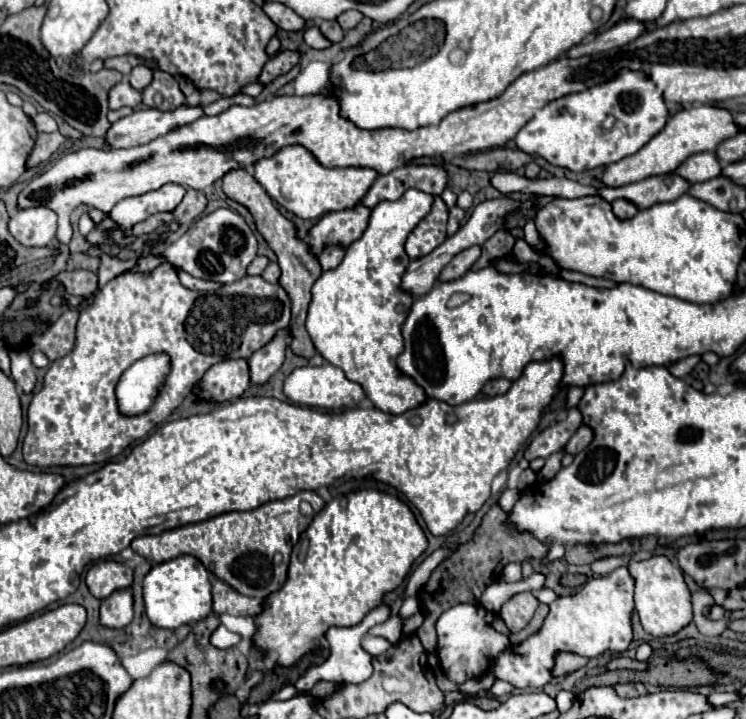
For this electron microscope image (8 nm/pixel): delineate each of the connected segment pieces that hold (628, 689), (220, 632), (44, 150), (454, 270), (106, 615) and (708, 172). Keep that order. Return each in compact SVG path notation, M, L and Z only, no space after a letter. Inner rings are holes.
M642 682L614 684L612 688L614 688L614 690L616 690L616 694L618 694L618 696L622 696L622 698L634 698L634 696L642 696L642 694L646 694L646 692L648 692L648 690L646 690L646 686L644 686Z
M222 624L216 628L216 632L212 632L212 646L216 648L232 648L240 642L240 634L228 632Z
M60 132L38 134L38 138L36 138L36 146L34 146L34 150L32 150L32 154L30 154L28 162L26 162L26 168L32 170L32 168L36 168L38 164L46 162L46 160L58 150L58 146L60 146L64 140L66 140L66 136L60 134Z
M480 246L466 248L464 252L456 254L456 256L452 258L452 262L440 272L440 280L456 280L456 278L464 276L478 258L480 258Z
M118 590L100 606L100 624L106 628L124 628L132 622L132 592Z
M714 152L692 154L690 158L686 158L686 162L682 162L676 168L676 174L686 178L690 184L712 180L712 178L720 176L720 172L722 172L722 164L720 164L720 160L716 160Z

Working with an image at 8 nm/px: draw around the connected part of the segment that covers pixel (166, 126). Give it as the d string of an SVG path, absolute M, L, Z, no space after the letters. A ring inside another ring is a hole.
M180 106L174 112L160 112L156 108L136 110L126 118L120 118L106 132L106 146L110 148L132 148L148 144L154 138L170 132L172 128L190 124L204 116L200 106Z

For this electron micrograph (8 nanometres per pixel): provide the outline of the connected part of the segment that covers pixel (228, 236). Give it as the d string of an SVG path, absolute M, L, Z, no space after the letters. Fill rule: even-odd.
M218 208L216 212L198 220L188 232L174 240L166 250L166 258L178 270L184 270L196 278L214 280L222 284L232 284L246 274L248 264L256 258L256 236L244 222L244 218L228 208Z

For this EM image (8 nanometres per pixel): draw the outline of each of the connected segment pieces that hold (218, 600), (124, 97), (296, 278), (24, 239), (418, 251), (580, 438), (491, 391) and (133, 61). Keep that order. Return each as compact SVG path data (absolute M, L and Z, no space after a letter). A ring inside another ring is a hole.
M302 490L284 500L262 504L250 512L228 512L198 524L162 532L158 536L140 536L130 546L134 552L154 562L166 562L180 554L196 556L210 574L214 614L228 612L232 616L256 616L262 610L264 598L284 584L294 544L312 522L312 516L318 514L324 506L326 502L316 492ZM302 502L312 506L310 516L300 512ZM276 554L282 554L284 558L280 564L276 562Z
M128 80L118 82L112 90L110 90L110 110L118 110L122 106L130 106L130 108L138 108L142 104L142 92L134 90Z
M232 170L232 172L228 172L228 174L224 176L222 182L224 182L222 188L224 188L226 196L232 198L232 200L236 200L236 202L240 202L240 204L244 204L244 206L252 212L252 216L256 218L258 230L262 232L262 236L266 238L266 242L270 244L270 248L276 252L278 264L280 264L280 270L282 270L280 286L288 292L288 296L290 296L290 300L292 300L292 322L290 322L292 344L290 344L290 346L292 346L294 354L304 356L304 358L312 358L312 356L316 354L316 348L314 348L314 344L312 344L312 340L310 340L310 336L308 336L308 330L306 330L306 312L308 312L308 304L310 304L310 300L312 300L312 294L310 294L312 284L314 284L314 282L320 278L320 274L322 274L318 260L310 254L308 244L296 240L296 236L294 236L294 230L296 230L294 224L292 224L290 220L286 220L286 218L274 208L274 204L272 204L270 196L266 194L266 190L256 182L256 178L254 178L250 172L246 172L246 170Z
M44 206L24 208L10 218L8 230L24 246L48 246L56 236L56 214Z
M434 196L432 210L428 216L410 232L406 240L406 254L410 260L430 254L436 246L446 240L446 222L448 222L448 206L442 202L440 196Z
M580 426L578 432L568 440L564 452L568 452L568 454L578 454L578 452L582 452L590 442L592 442L592 430L590 430L588 426Z
M496 378L496 380L490 380L488 384L484 384L482 392L484 392L486 396L502 396L504 392L508 392L510 384L512 384L512 382L506 380L506 378Z
M118 56L118 58L106 58L106 60L104 60L104 68L118 70L118 72L124 74L124 76L128 76L130 70L132 70L134 66L138 66L138 64L148 64L150 68L154 68L152 62L144 62L144 60L136 58L136 56Z

